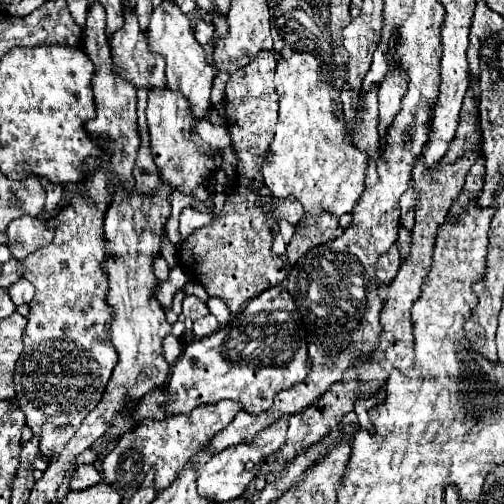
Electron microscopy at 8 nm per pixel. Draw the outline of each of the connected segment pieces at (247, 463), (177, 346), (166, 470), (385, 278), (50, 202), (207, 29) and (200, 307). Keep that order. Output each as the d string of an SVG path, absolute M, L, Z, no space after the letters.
M257 439L250 443L238 444L238 446L230 446L218 454L214 454L202 468L198 468L198 478L196 478L196 484L198 484L198 492L202 496L208 496L216 502L228 502L228 500L234 500L238 496L244 494L244 490L248 488L248 484L252 482L252 478L256 476L258 472L258 464L260 464L260 450L258 450L259 440Z
M166 336L164 338L164 358L170 364L174 364L178 360L178 356L182 354L182 348L184 348L182 338L176 338L176 336Z
M222 400L214 406L198 406L190 414L178 414L168 416L164 420L142 420L138 422L130 432L122 434L122 438L114 444L114 448L102 458L102 478L108 486L114 486L114 490L122 498L130 498L134 490L138 490L138 484L146 478L150 470L154 470L154 490L158 494L166 490L172 480L178 476L178 472L186 466L186 462L200 452L210 438L220 432L224 426L228 426L234 416L242 410L238 402Z
M394 244L378 260L378 268L376 268L376 280L378 280L378 284L392 282L394 276L396 276L396 272L398 272L398 268L400 268L400 254L398 254L398 246Z
M40 178L40 184L46 190L46 210L52 212L60 204L60 200L62 200L62 186L50 184L46 178Z
M198 20L194 24L194 34L196 34L196 40L202 44L202 46L208 46L214 38L214 24L212 22L206 22L206 20Z
M184 296L184 300L182 300L182 314L186 318L190 318L190 320L198 320L202 316L208 316L210 310L208 310L206 302L202 302L200 298L196 298L196 296Z

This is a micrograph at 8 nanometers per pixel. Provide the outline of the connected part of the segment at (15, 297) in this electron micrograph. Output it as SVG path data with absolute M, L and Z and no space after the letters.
M22 278L22 280L18 280L14 286L8 288L8 294L10 294L10 298L12 298L12 302L14 302L16 306L20 306L20 304L30 304L32 298L34 298L34 286L32 286L26 278Z

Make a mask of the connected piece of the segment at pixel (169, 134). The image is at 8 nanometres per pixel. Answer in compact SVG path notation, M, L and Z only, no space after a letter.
M164 86L164 90L148 90L146 118L150 132L150 148L162 178L172 186L176 186L178 190L192 194L206 206L212 206L210 192L204 188L204 178L214 168L214 158L210 152L198 148L192 138L200 118L194 118L190 110L190 102L186 102L182 94L174 94L174 90L170 90L168 86Z

